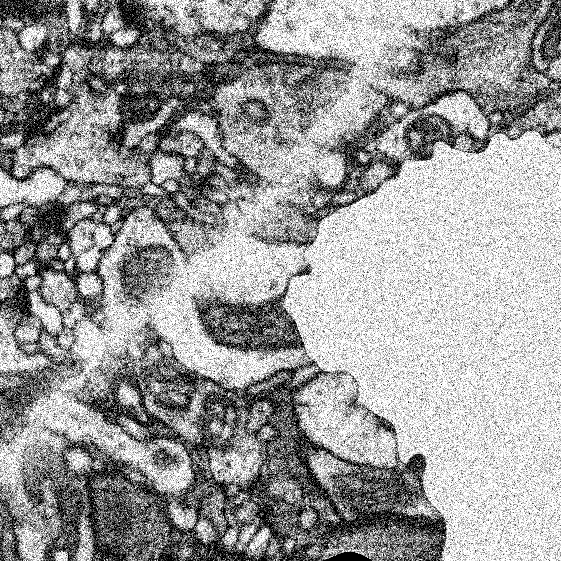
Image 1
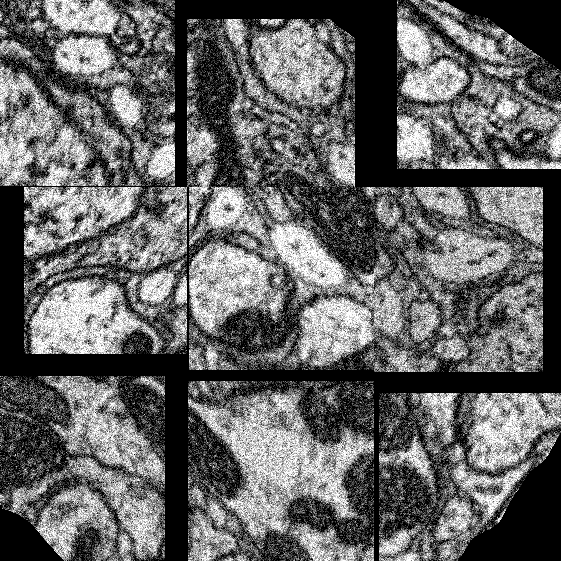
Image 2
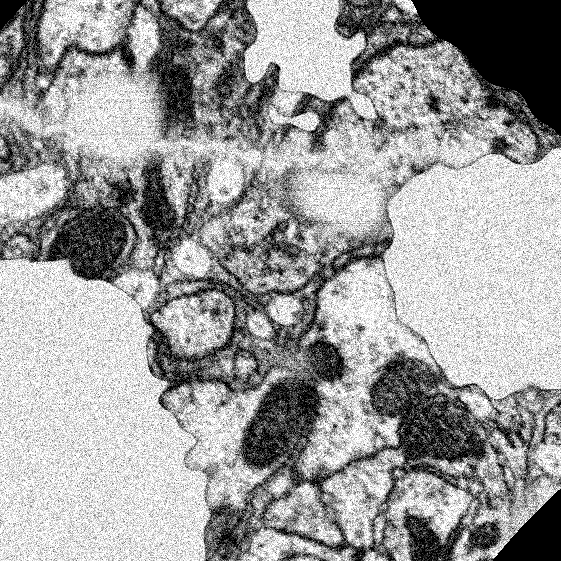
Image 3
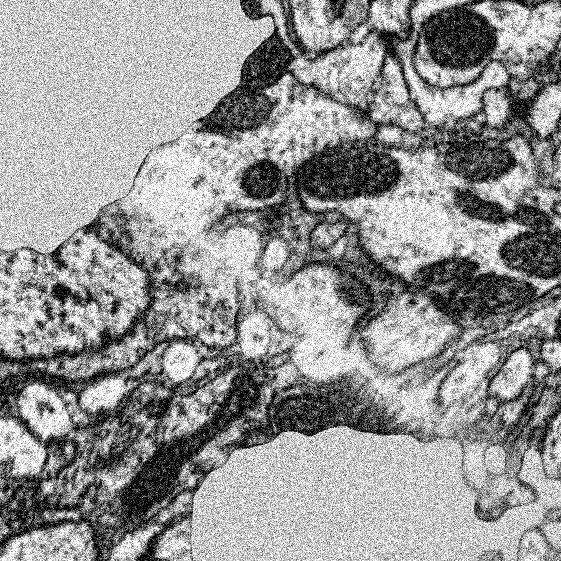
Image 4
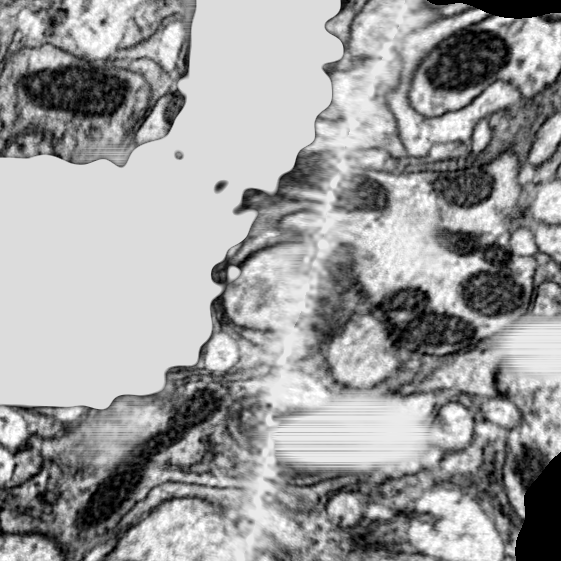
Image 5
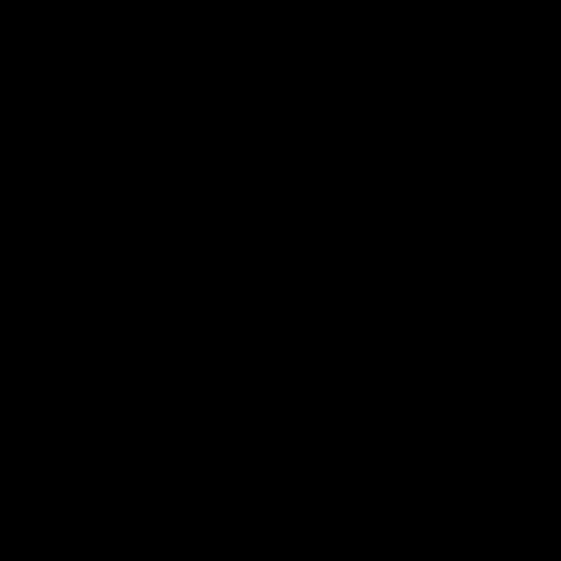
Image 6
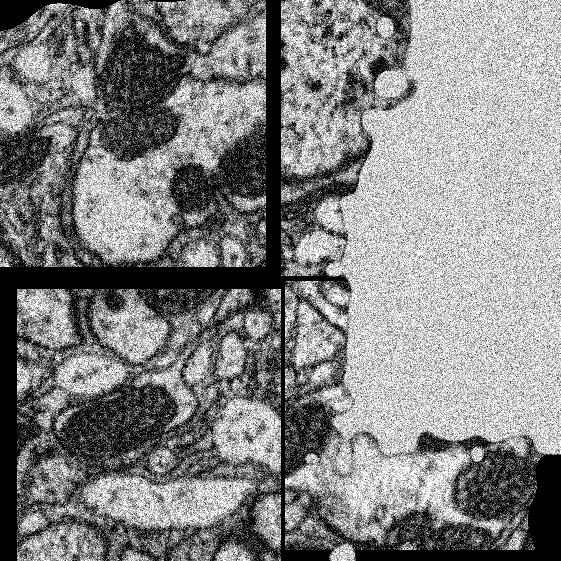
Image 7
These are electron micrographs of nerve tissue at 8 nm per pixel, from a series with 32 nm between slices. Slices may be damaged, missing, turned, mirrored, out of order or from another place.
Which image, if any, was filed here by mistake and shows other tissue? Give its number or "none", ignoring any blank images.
1

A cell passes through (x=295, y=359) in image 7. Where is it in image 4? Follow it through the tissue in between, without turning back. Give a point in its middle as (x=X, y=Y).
(x=393, y=104)

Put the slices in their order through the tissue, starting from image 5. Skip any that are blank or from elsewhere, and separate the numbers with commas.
5, 2, 4, 3, 7

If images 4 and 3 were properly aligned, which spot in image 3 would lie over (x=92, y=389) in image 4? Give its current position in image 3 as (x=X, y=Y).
(x=294, y=98)

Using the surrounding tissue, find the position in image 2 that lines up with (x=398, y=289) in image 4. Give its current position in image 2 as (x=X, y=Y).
(x=292, y=359)

